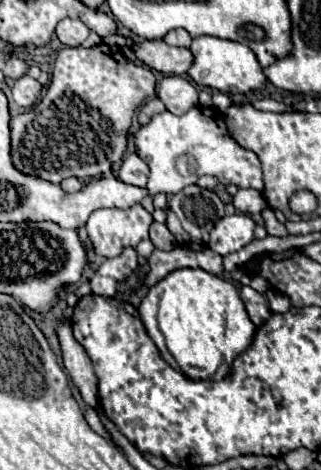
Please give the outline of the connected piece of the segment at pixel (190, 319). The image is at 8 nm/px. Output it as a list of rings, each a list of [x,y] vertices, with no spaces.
[[[186,267],[168,273],[150,287],[142,301],[158,301],[156,309],[140,309],[142,321],[156,321],[156,327],[164,335],[166,349],[190,379],[210,379],[222,365],[222,359],[228,361],[230,367],[232,359],[248,349],[256,331],[236,287],[204,269]]]

